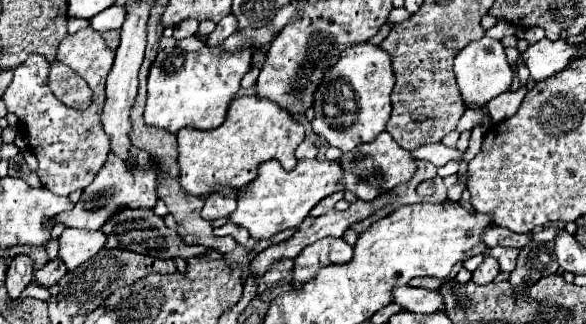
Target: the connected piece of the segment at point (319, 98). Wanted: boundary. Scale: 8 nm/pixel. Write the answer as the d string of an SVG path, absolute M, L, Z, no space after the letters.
M370 43L354 45L342 51L338 63L324 75L314 97L314 133L322 135L332 147L352 151L360 143L374 141L386 127L390 117L390 93L394 75L390 55Z

